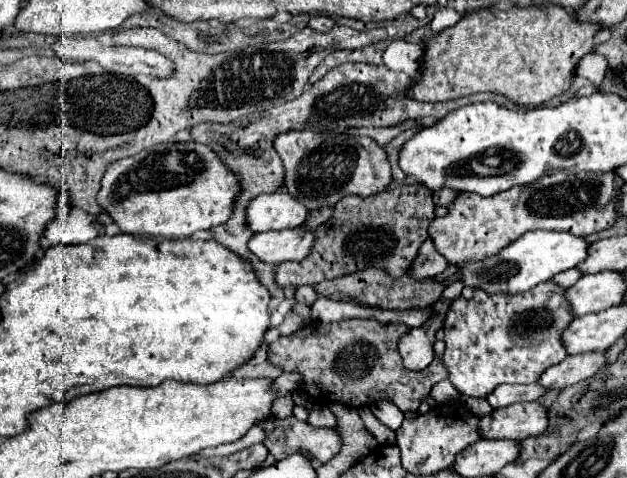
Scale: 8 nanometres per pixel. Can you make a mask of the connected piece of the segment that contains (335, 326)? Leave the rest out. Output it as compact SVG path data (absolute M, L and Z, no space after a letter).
M353 317L339 323L309 323L297 333L277 339L269 345L269 361L283 371L303 375L301 391L313 401L337 401L349 407L367 407L377 399L393 401L403 413L417 411L431 387L449 377L441 357L435 355L433 363L423 371L405 369L397 351L399 337L409 333L405 323L381 323L373 317Z

